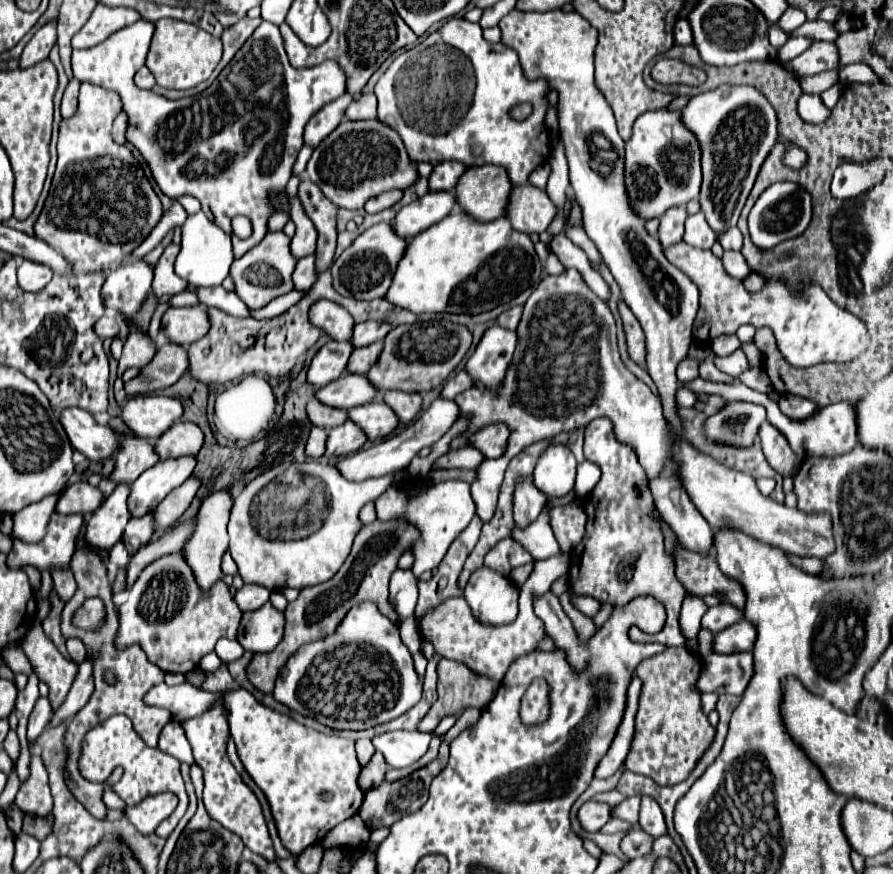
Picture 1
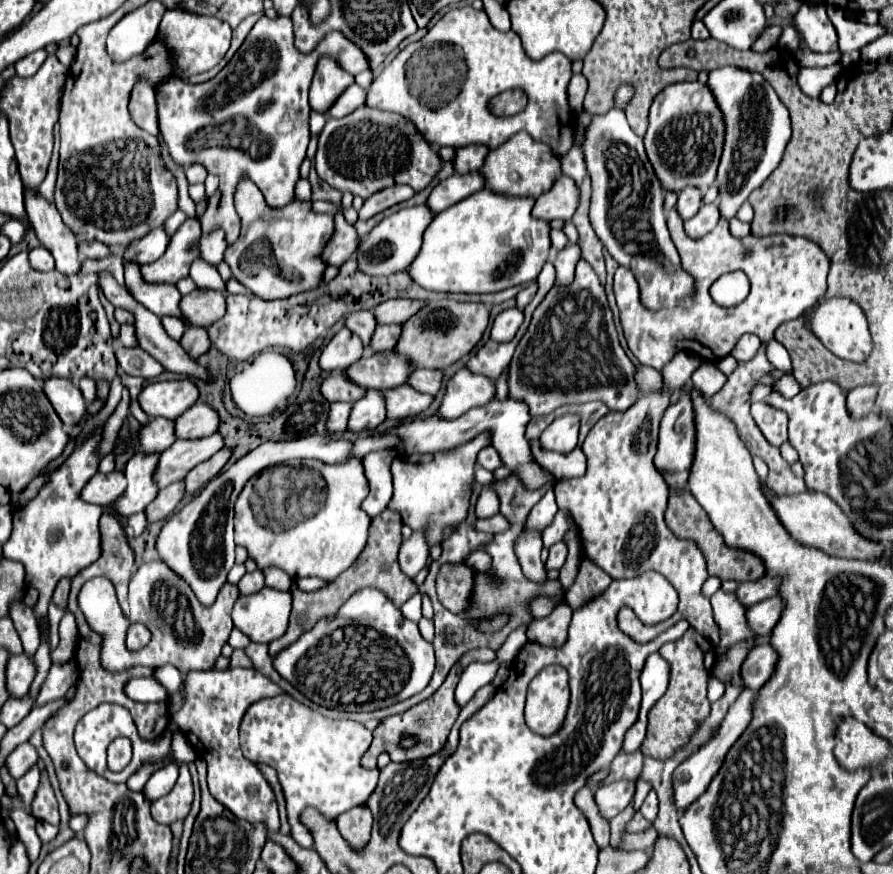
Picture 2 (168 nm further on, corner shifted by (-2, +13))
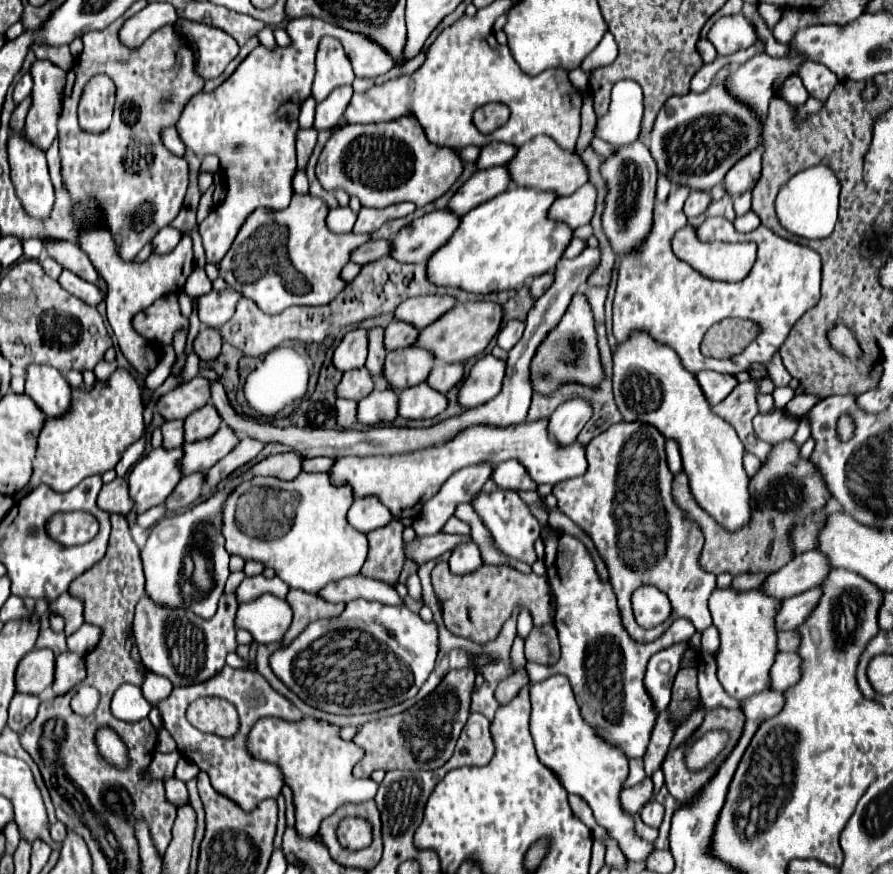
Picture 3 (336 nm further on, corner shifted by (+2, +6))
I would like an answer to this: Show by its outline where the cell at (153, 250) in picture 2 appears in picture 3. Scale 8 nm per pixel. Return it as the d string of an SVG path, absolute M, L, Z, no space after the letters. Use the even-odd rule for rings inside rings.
M170 226L162 228L152 240L152 254L172 252L176 248L176 244L180 242L180 236L182 236L182 232L178 232L176 228L170 228Z

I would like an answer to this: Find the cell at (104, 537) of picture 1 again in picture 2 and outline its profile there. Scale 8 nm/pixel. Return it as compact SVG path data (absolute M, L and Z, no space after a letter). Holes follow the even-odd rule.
M136 453L124 473L128 479L128 489L126 493L114 503L114 511L122 517L130 517L134 513L140 513L148 507L148 503L156 497L158 493L158 485L154 481L154 473L156 473L156 465L158 465L160 453Z

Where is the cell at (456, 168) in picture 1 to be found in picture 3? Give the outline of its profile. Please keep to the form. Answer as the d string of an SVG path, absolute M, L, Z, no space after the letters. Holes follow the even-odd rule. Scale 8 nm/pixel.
M500 142L486 144L480 150L480 156L476 160L476 166L478 166L478 170L492 168L492 166L502 166L508 160L512 160L514 154L516 154L516 148L512 144L500 144Z

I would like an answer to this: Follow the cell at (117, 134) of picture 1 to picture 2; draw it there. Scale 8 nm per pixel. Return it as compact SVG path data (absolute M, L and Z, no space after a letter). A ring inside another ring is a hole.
M140 83L132 91L130 113L132 113L132 119L138 127L142 127L148 133L160 137L160 127L158 127L158 121L156 121L156 97L154 97L154 91L152 91L150 85Z

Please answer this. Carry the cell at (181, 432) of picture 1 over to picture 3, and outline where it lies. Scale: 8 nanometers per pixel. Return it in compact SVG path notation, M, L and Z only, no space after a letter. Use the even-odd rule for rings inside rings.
M206 404L204 408L192 412L184 420L184 440L186 442L198 442L204 438L210 438L222 424L222 418L218 416L216 408L212 404Z

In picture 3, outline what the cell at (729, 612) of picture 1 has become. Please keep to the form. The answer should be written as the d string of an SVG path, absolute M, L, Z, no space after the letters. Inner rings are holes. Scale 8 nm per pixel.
M810 550L794 556L786 566L772 572L760 586L760 590L776 600L796 596L814 586L820 586L828 574L830 564L820 556L820 552ZM814 582L814 584L812 584Z

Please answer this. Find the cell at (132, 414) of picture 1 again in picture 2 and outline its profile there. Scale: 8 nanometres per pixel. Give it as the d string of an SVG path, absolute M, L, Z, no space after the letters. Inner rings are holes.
M180 379L180 381L152 383L144 387L138 401L150 417L176 419L188 407L192 407L198 401L198 397L200 393L196 389L196 383L188 379Z

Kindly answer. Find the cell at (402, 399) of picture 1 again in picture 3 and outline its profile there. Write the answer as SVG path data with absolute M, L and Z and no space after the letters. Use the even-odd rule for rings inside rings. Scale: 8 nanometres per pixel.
M436 362L430 370L430 376L426 378L428 386L434 388L436 392L446 394L452 386L456 386L460 382L464 374L464 366L462 364L444 364L444 362Z

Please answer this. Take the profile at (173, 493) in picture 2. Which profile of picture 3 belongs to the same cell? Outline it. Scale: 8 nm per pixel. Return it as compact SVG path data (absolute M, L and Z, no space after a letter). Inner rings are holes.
M196 472L190 476L184 476L178 486L172 490L172 494L166 498L164 506L168 512L180 512L182 508L188 508L202 492L204 486L204 474Z

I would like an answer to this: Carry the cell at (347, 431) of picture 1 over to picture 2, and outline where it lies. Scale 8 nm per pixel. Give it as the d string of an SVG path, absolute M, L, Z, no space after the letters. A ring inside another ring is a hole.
M368 391L360 401L354 403L348 431L374 431L382 421L386 419L386 407L384 397L380 391Z

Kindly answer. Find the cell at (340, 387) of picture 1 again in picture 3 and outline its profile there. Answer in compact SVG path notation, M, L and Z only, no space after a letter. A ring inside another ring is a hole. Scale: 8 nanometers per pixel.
M402 348L386 354L382 378L392 390L404 390L426 380L432 368L432 354L424 348Z

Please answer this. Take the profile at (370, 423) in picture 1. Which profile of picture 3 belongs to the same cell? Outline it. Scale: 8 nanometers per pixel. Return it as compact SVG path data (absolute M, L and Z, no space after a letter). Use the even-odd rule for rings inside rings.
M426 382L406 388L398 394L398 416L406 420L434 418L446 408L446 396L428 388Z

